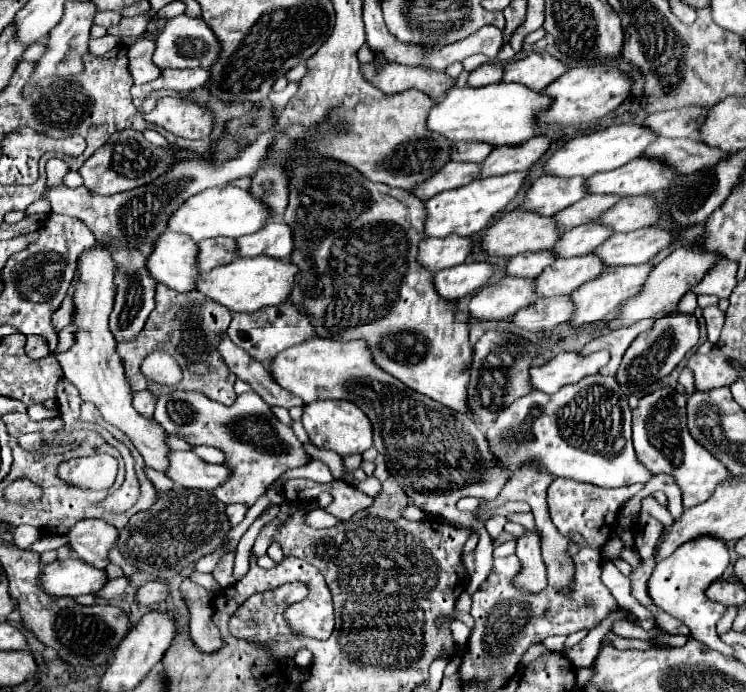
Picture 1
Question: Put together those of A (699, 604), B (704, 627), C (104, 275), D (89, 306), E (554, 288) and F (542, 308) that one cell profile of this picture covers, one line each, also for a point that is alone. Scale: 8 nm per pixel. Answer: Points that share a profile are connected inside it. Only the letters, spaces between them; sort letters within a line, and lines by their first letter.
A B
C D
E
F

